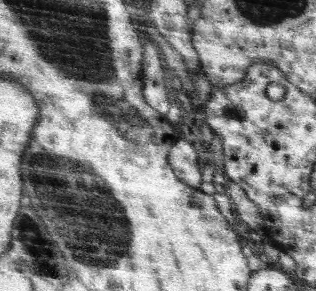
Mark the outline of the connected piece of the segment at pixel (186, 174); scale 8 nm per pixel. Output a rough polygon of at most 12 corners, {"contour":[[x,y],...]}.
{"contour":[[182,136],[171,148],[177,175],[193,187],[203,183],[197,146]]}

